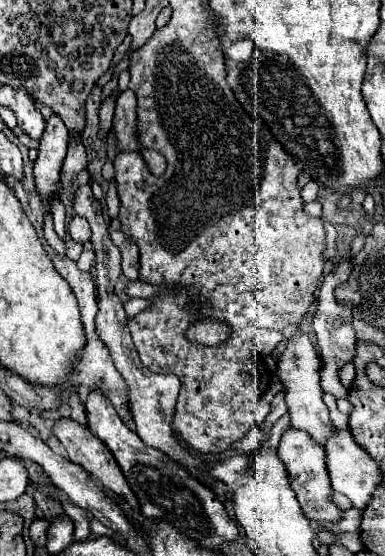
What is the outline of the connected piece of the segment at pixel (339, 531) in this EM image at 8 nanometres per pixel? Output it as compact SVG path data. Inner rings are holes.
M355 507L347 509L341 517L341 521L337 523L325 523L321 525L325 531L333 533L333 535L343 535L343 533L358 532L361 527L361 511L357 511Z

